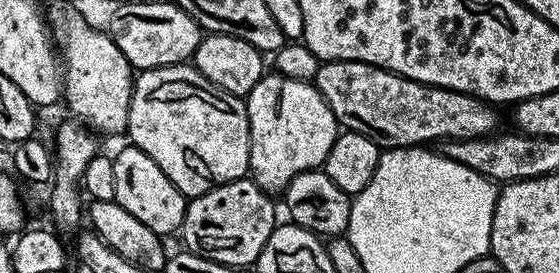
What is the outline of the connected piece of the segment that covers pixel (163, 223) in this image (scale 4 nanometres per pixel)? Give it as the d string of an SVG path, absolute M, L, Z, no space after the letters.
M131 143L125 144L125 146L120 154L112 157L116 202L122 207L126 207L126 211L130 211L130 215L134 215L134 219L146 223L146 227L150 227L150 231L161 235L172 233L175 229L177 232L184 223L186 208L184 194L178 191L178 187L174 187L174 183L170 183L170 179L162 171L162 167L158 167L158 163L154 163L154 159L150 159L150 155L146 155L146 151L137 149Z

